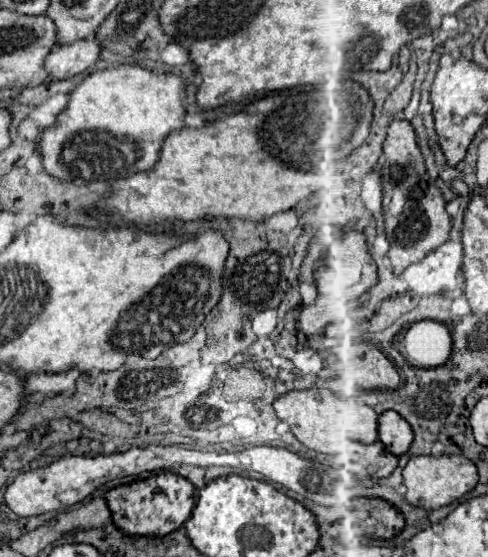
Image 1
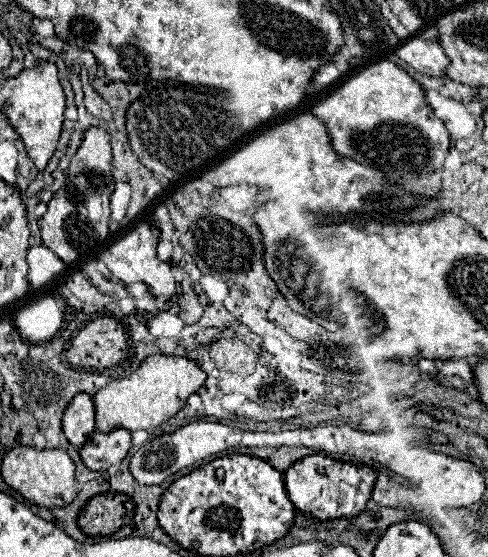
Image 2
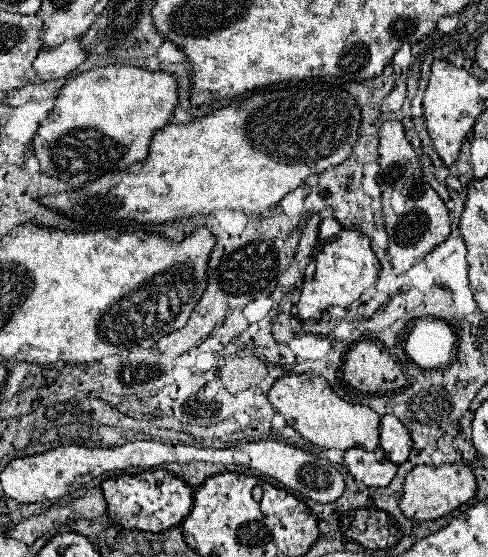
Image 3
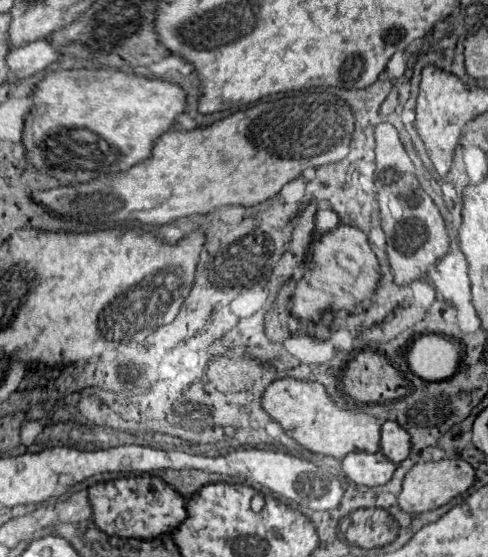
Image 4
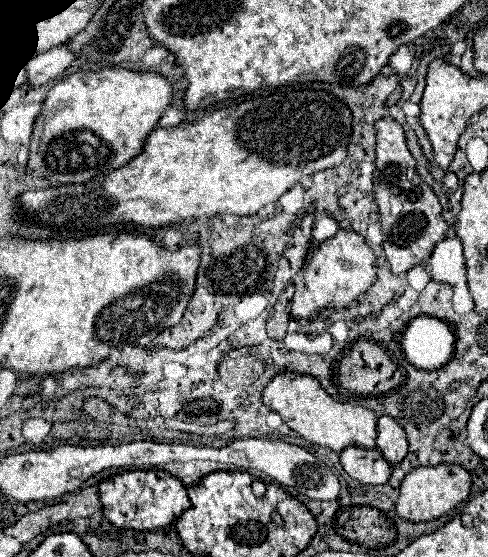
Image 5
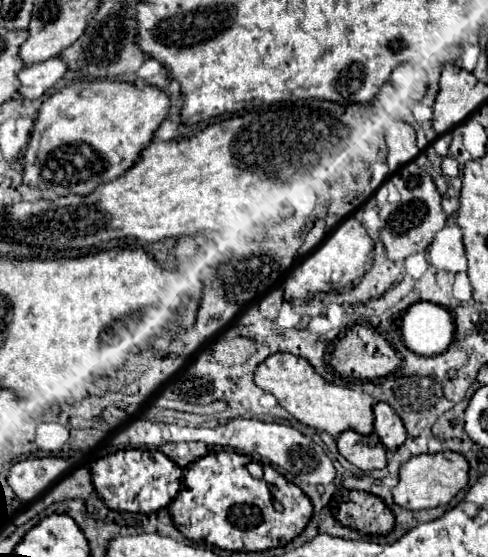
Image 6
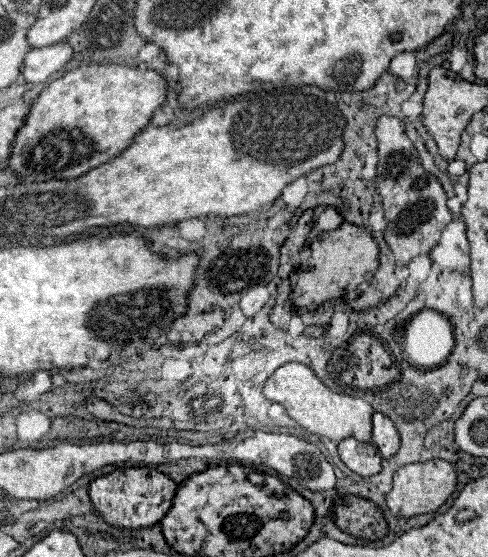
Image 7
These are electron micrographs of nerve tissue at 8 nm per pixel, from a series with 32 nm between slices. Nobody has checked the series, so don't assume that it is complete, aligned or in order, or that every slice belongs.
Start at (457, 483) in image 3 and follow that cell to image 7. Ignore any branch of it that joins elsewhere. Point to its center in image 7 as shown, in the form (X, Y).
(421, 488)

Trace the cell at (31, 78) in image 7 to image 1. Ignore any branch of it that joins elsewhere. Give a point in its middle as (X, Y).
(64, 62)

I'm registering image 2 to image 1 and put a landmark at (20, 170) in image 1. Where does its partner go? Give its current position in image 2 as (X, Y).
(466, 164)

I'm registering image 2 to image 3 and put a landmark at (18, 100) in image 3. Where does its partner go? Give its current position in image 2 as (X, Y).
(467, 98)

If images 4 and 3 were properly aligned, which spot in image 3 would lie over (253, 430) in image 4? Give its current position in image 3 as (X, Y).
(257, 422)

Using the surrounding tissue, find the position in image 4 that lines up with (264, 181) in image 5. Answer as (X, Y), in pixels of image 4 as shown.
(267, 174)

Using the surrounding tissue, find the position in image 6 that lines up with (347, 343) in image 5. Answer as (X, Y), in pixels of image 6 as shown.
(344, 327)

